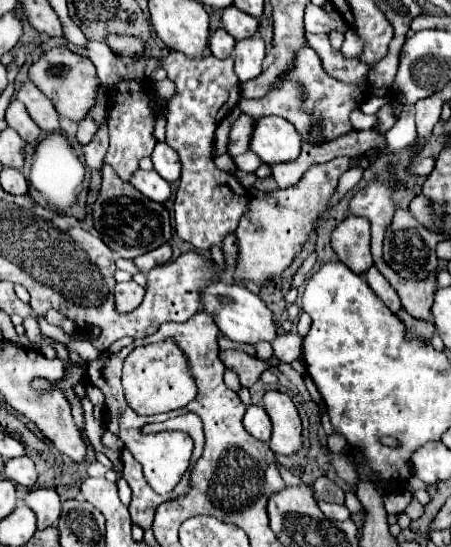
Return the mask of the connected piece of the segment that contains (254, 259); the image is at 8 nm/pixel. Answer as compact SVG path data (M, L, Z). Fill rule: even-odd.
M337 157L327 163L311 165L295 187L279 189L273 193L261 193L257 189L251 189L253 205L249 205L249 213L245 213L235 231L241 253L235 271L237 283L243 283L243 279L247 279L261 287L261 283L265 283L269 277L281 275L291 265L293 257L301 251L309 233L327 211L327 201L335 193L339 175L345 173L349 167L351 159Z

